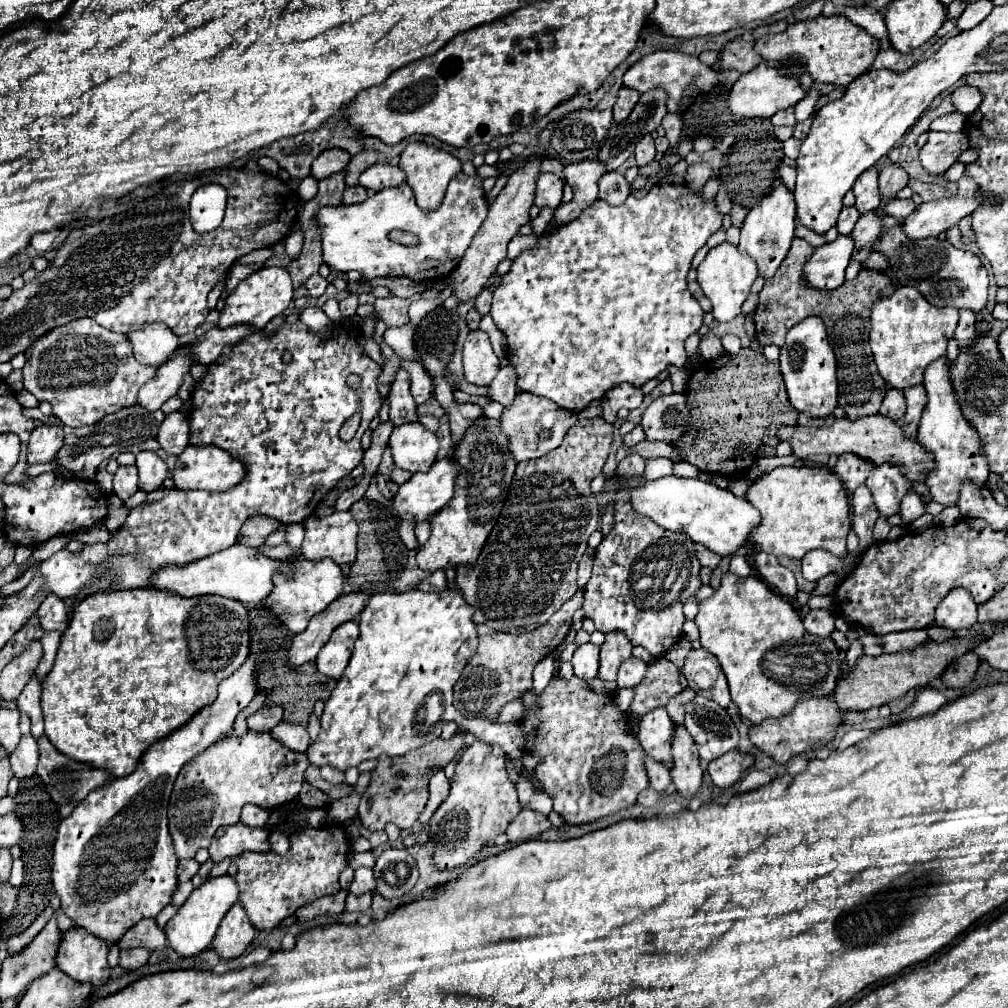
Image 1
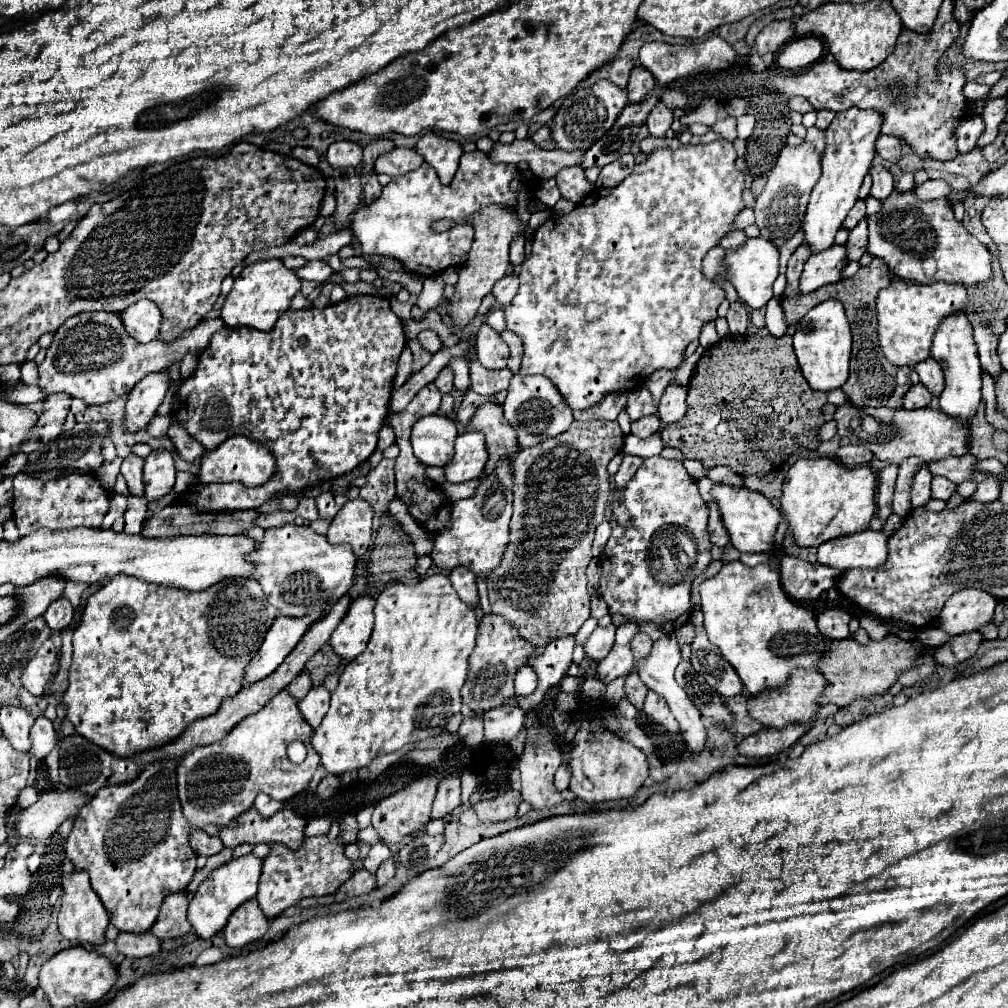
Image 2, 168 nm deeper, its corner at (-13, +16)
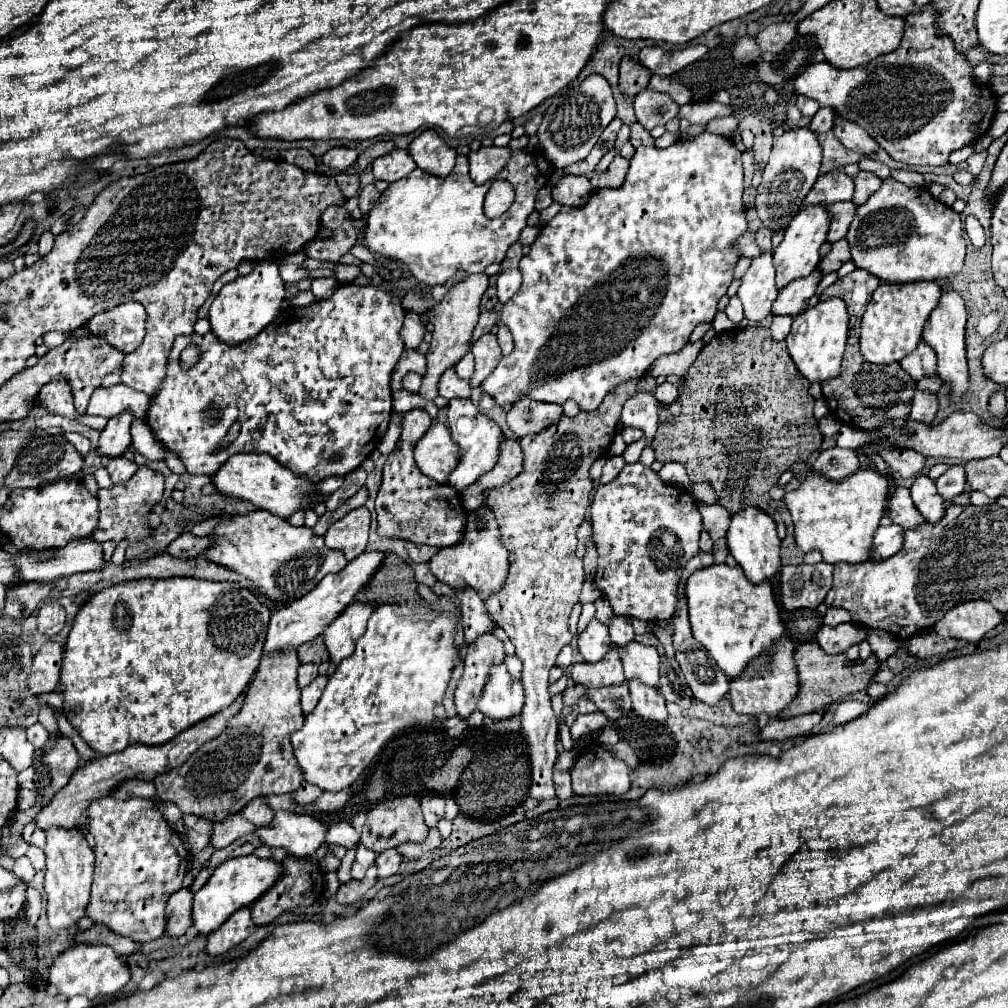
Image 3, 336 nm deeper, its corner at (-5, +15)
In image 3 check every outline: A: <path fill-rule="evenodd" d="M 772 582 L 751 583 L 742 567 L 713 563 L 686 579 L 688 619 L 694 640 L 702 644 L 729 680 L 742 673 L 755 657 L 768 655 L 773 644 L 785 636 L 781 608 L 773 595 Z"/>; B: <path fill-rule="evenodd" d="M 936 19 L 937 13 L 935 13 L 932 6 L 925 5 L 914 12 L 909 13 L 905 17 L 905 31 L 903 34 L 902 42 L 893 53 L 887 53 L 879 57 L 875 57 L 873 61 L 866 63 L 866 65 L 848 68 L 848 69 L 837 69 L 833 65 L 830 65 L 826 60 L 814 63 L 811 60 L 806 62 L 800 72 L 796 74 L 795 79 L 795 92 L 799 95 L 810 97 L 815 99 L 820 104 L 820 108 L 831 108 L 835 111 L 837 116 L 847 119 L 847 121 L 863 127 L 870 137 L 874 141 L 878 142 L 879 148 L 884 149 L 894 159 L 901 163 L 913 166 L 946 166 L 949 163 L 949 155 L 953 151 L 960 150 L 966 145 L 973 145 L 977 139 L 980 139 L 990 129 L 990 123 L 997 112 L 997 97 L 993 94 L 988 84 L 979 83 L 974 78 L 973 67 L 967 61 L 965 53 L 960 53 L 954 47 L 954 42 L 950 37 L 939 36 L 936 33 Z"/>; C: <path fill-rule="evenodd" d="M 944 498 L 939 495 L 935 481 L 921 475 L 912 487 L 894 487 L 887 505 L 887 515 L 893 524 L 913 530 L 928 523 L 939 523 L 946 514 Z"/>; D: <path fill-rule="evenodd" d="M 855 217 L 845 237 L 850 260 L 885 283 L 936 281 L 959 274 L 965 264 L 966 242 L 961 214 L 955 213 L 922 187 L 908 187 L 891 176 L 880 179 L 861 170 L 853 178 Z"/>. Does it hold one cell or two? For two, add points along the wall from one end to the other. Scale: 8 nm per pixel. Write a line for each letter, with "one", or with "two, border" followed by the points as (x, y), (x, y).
A: one
B: one
C: two, border (909, 489), (914, 507), (926, 522)
D: two, border (883, 180), (879, 187), (864, 202), (857, 206)

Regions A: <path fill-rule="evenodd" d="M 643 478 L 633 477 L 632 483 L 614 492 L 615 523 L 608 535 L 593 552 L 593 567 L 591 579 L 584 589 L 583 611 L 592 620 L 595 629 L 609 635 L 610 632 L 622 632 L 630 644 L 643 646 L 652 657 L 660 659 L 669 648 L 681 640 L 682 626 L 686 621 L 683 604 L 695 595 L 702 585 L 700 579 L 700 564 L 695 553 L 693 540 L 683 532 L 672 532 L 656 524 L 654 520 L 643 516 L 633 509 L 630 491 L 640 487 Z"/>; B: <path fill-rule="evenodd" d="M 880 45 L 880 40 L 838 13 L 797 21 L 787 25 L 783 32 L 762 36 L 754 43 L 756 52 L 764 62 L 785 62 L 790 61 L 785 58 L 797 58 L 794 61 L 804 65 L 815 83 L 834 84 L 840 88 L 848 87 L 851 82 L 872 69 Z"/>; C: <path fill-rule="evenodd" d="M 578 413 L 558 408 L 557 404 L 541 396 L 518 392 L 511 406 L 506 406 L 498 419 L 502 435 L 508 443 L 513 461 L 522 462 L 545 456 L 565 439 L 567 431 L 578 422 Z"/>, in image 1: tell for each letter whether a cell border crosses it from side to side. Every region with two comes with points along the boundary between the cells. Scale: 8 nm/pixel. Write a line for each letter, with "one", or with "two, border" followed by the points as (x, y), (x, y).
A: one
B: one
C: one

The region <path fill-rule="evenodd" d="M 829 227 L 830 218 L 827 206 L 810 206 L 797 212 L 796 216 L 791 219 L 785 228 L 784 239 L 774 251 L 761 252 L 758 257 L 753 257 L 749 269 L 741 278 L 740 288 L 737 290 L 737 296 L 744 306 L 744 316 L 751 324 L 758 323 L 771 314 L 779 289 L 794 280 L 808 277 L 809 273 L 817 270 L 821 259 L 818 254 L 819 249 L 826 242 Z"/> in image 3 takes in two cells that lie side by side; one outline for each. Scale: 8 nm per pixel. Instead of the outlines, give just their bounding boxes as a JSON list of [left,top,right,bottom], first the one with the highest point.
[[772,205,830,290],[737,252,779,324]]

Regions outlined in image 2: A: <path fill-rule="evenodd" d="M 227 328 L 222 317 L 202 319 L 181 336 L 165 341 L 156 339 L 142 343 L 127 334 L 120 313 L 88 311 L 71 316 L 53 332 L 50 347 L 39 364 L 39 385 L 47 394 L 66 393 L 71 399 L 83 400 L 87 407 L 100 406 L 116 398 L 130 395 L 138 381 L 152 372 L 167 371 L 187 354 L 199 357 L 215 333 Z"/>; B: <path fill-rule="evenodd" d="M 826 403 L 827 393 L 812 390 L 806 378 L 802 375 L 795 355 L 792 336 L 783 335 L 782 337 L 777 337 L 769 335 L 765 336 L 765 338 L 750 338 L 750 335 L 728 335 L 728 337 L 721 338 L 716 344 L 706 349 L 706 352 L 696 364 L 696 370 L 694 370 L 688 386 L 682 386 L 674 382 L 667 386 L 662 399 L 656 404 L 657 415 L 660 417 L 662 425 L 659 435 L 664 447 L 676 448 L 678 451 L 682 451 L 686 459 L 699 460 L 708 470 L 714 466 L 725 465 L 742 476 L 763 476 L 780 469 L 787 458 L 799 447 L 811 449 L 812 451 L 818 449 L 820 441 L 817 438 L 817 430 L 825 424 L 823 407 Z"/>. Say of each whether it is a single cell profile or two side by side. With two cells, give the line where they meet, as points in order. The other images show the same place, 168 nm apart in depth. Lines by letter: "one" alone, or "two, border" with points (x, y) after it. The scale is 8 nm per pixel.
A: one
B: two, border (687, 386), (687, 410), (681, 418), (662, 426)

